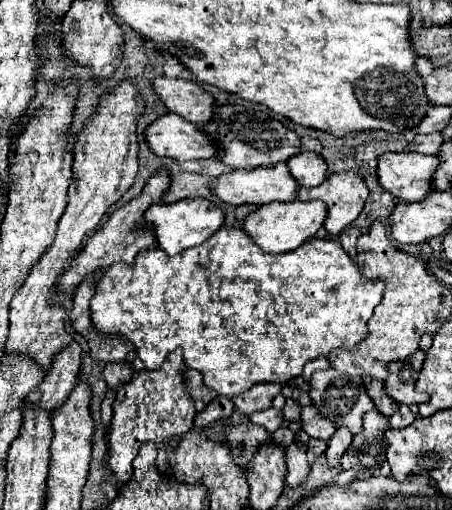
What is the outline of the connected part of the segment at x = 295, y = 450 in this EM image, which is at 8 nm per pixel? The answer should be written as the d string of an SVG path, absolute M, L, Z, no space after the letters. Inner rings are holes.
M293 440L287 446L285 460L287 460L287 478L285 478L287 486L295 488L295 486L303 484L307 474L309 474L309 462L307 462L307 456L305 456L305 444L301 440Z

